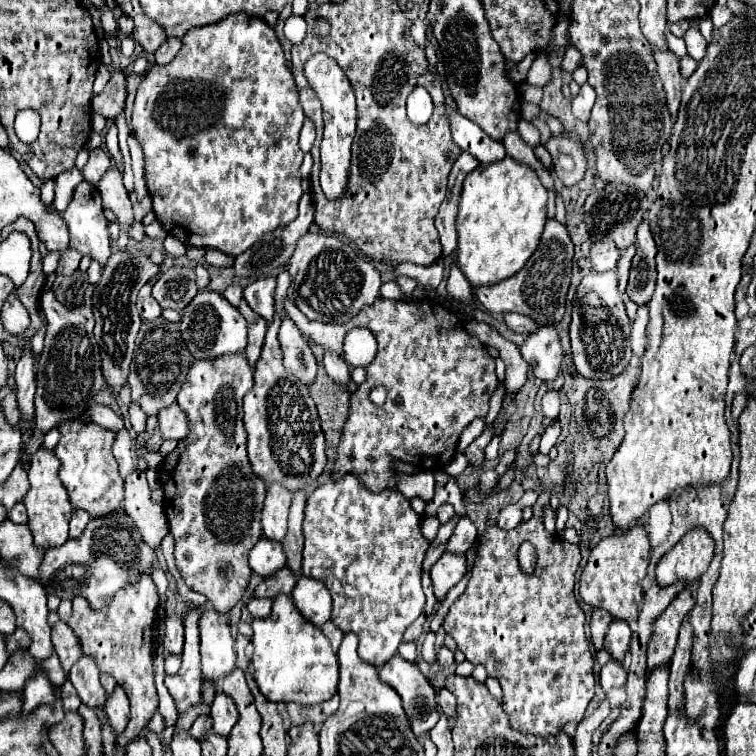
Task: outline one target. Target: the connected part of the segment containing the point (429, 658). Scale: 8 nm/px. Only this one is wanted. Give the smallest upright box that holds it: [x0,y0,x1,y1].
[421,631,437,664]

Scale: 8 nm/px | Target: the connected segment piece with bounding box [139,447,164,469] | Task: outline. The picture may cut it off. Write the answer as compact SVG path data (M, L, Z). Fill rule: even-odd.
M145 448L139 449L139 452L143 454L146 461L148 461L148 465L150 465L150 469L160 469L160 465L162 465L162 461L164 461L164 455L161 455L160 452L148 452Z

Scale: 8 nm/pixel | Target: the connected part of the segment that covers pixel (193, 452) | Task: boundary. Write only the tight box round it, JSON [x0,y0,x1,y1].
[160,353,266,613]

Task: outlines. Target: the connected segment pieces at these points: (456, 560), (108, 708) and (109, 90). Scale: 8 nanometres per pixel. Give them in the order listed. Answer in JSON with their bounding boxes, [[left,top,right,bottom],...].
[[430,553,466,601],[104,685,130,733],[92,71,126,117]]

